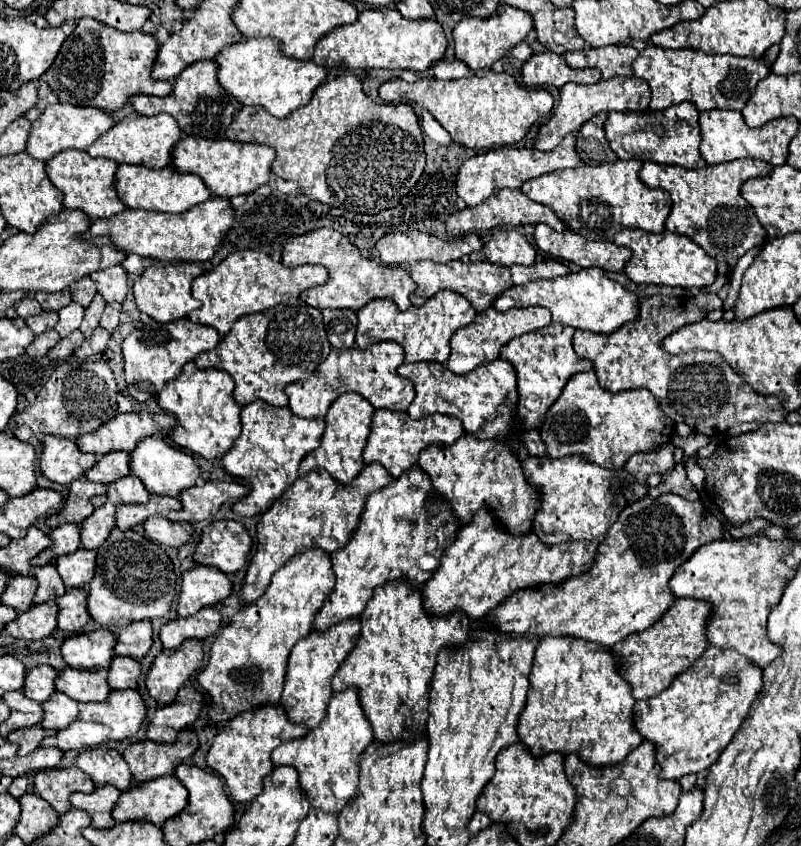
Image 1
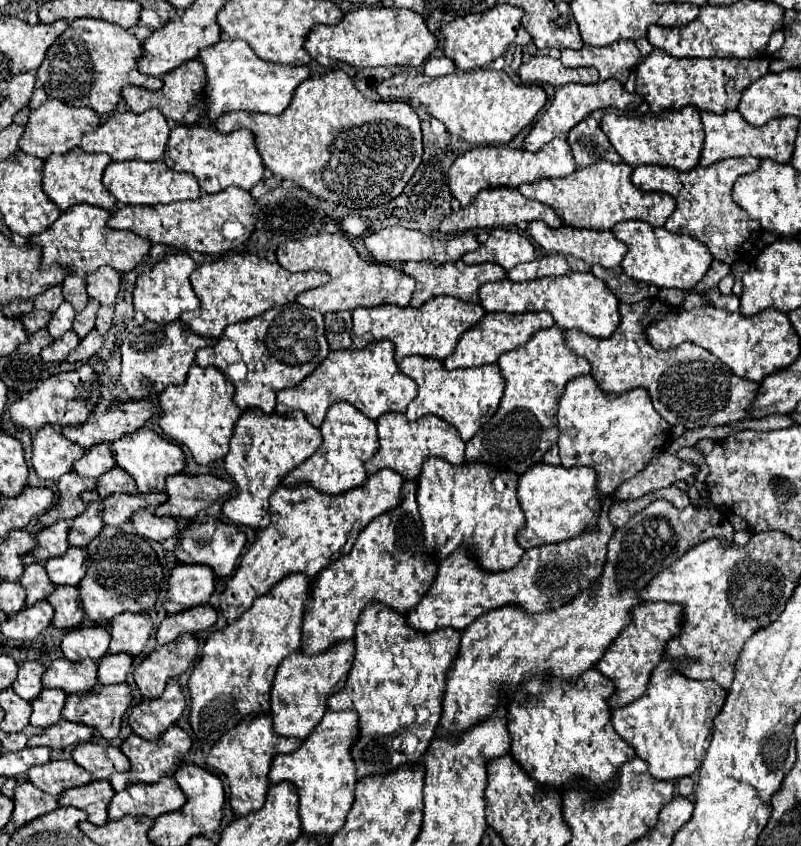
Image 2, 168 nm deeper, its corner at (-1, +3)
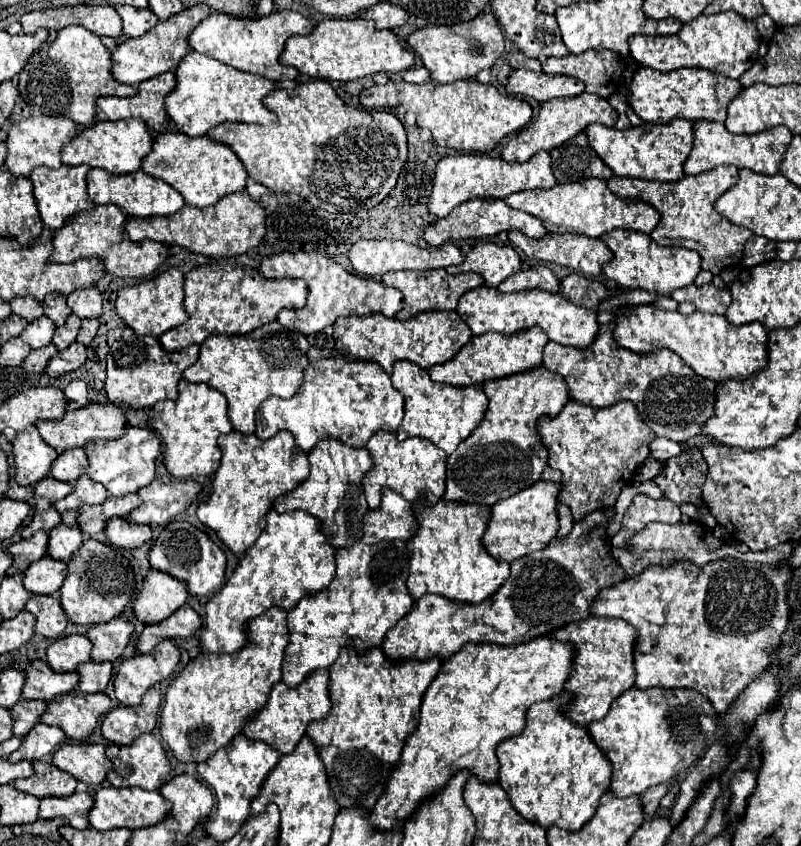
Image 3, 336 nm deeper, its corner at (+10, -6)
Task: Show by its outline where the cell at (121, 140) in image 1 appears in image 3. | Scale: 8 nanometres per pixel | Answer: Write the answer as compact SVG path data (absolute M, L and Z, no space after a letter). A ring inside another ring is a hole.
M125 118L121 122L97 122L81 134L77 134L65 148L63 148L63 164L67 166L79 166L79 164L89 164L91 168L103 168L111 174L129 174L141 168L141 160L145 154L151 152L153 138L149 136L149 130L143 120L137 118Z

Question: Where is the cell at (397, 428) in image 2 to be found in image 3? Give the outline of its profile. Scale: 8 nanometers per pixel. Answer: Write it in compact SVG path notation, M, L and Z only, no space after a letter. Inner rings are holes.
M375 432L373 438L369 438L367 442L367 450L373 458L373 468L363 476L361 484L369 508L379 506L383 488L391 488L393 492L401 494L409 502L425 494L427 504L435 504L443 496L445 476L447 476L447 468L445 468L447 454L441 452L435 444L429 444L429 440L409 438L399 442L393 432Z

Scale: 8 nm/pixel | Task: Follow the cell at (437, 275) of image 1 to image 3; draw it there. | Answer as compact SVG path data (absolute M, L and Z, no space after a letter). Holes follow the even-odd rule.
M399 270L399 272L387 272L383 276L383 284L393 286L397 290L403 292L405 302L403 302L403 310L397 314L399 320L409 320L411 316L415 316L417 312L423 310L455 310L459 304L459 298L477 288L483 286L485 280L481 280L481 276L477 276L475 272L465 272L465 274L457 274L451 276L445 270L425 270L425 272L417 272L417 270Z

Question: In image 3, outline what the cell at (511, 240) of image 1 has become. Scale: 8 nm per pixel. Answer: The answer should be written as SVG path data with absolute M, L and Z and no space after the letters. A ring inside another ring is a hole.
M477 242L461 264L447 268L449 274L461 274L469 270L481 274L487 286L499 286L505 278L521 270L521 258L511 246Z

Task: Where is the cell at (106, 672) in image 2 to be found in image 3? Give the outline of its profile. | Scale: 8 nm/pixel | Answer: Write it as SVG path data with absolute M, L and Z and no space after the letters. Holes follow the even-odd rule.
M85 662L77 666L77 674L79 674L79 690L81 692L103 692L105 686L109 684L111 676L113 676L113 664L111 662Z

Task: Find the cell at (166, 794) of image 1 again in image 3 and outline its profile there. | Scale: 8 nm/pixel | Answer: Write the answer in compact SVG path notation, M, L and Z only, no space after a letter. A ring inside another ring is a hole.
M103 786L95 792L93 796L95 804L89 812L89 824L95 830L113 830L113 828L147 828L157 822L161 822L169 814L169 802L155 790L147 792L143 788L113 788L113 786Z

